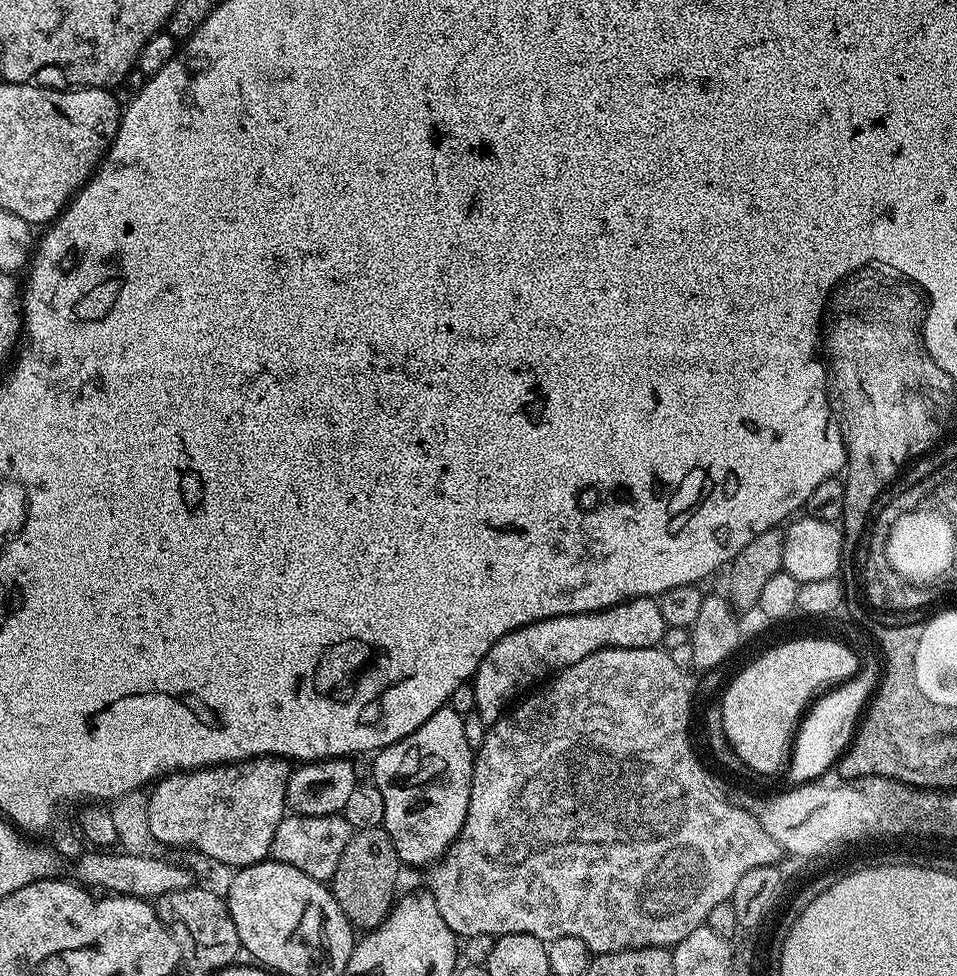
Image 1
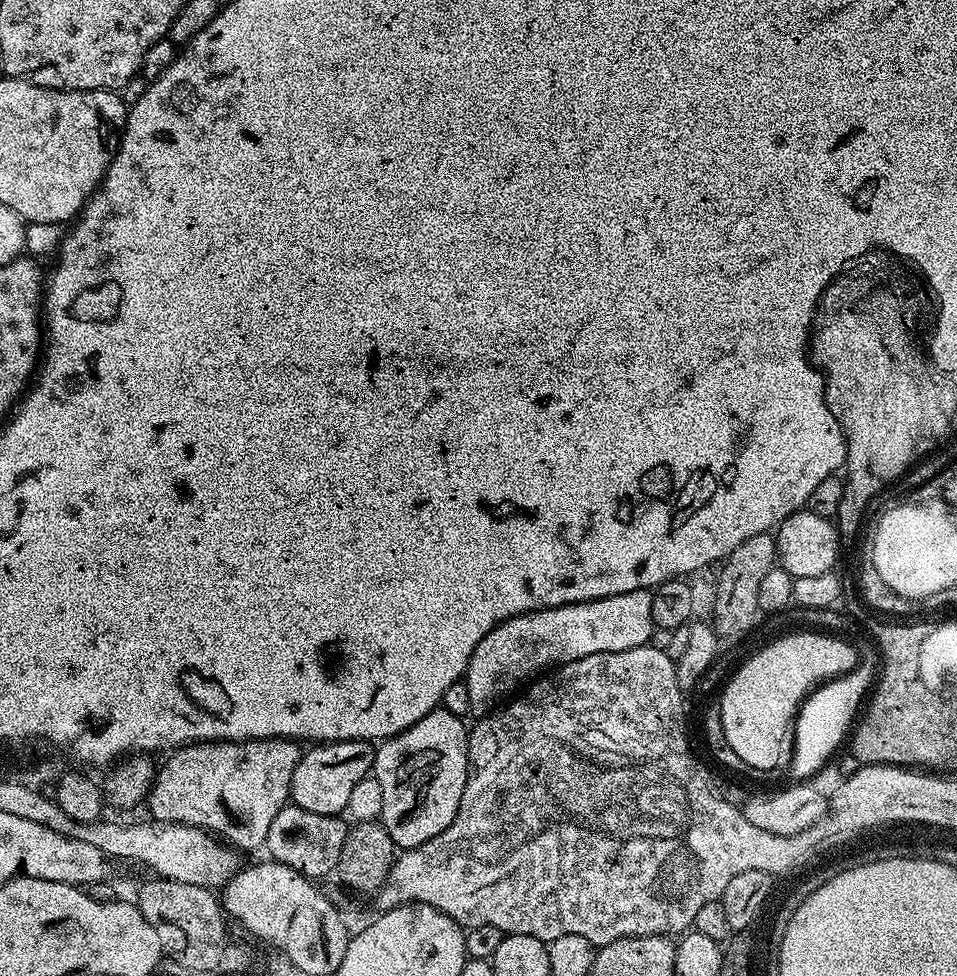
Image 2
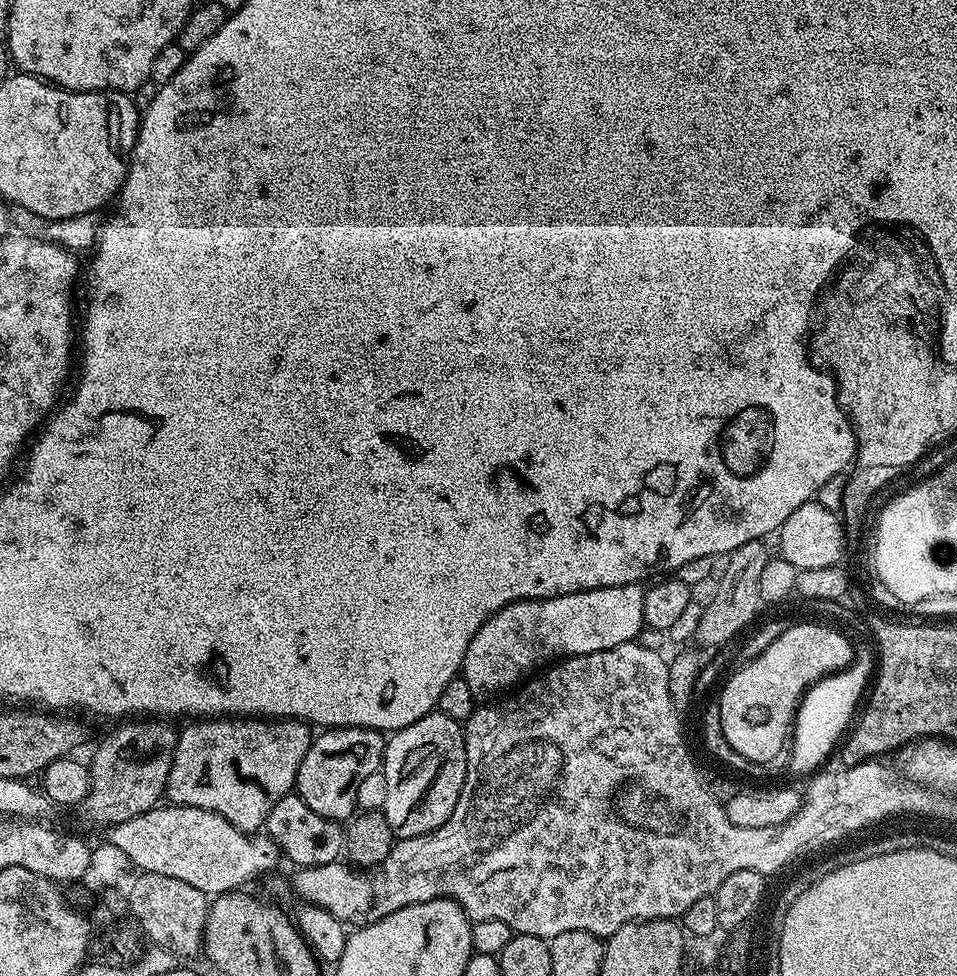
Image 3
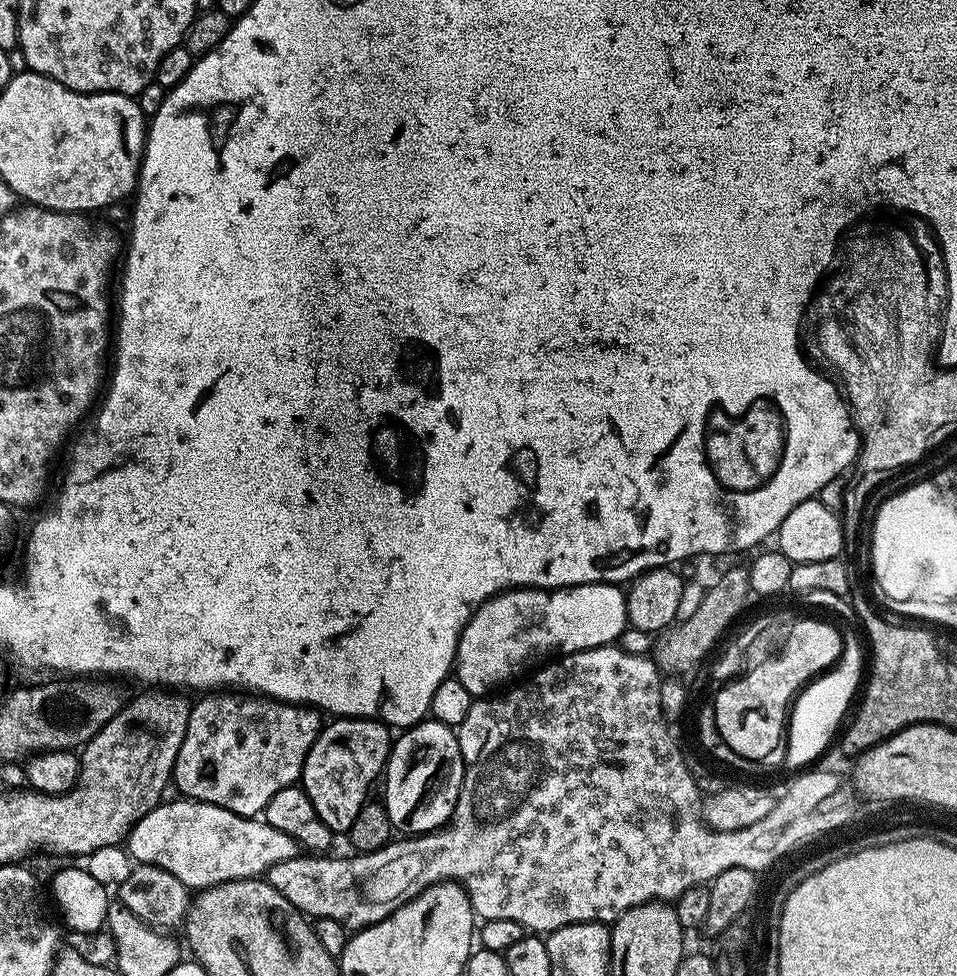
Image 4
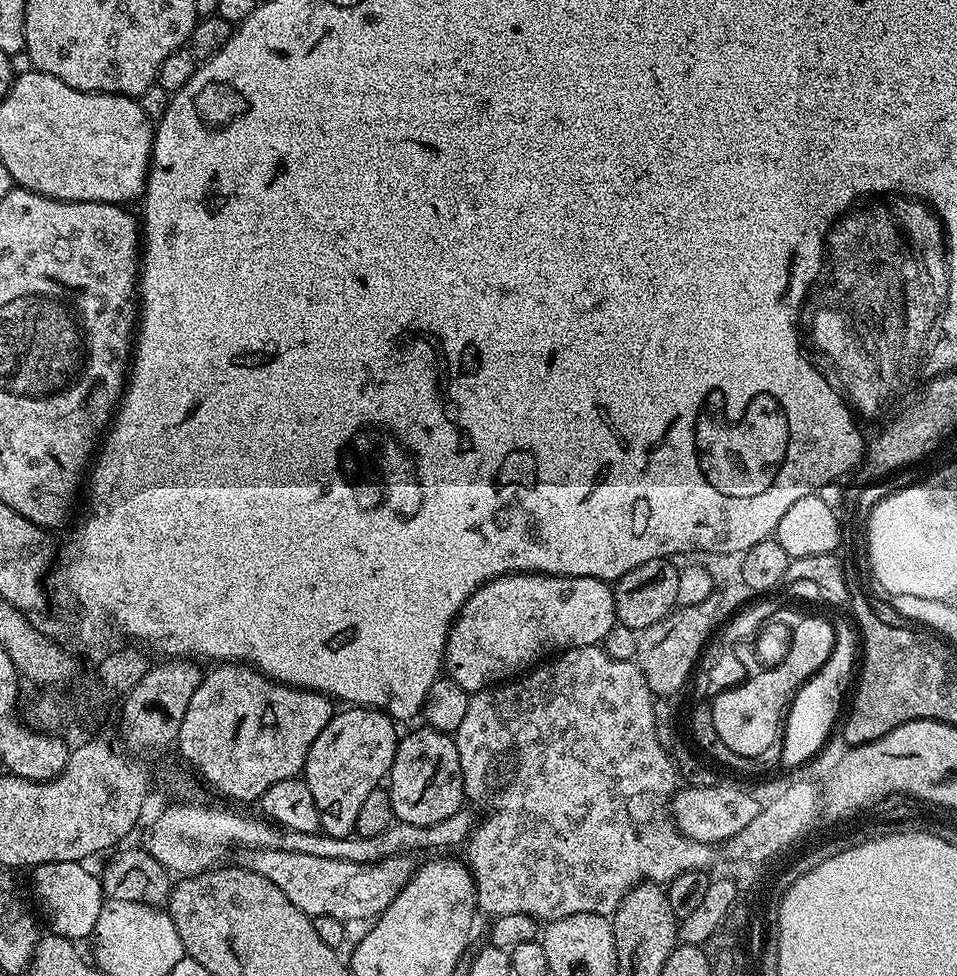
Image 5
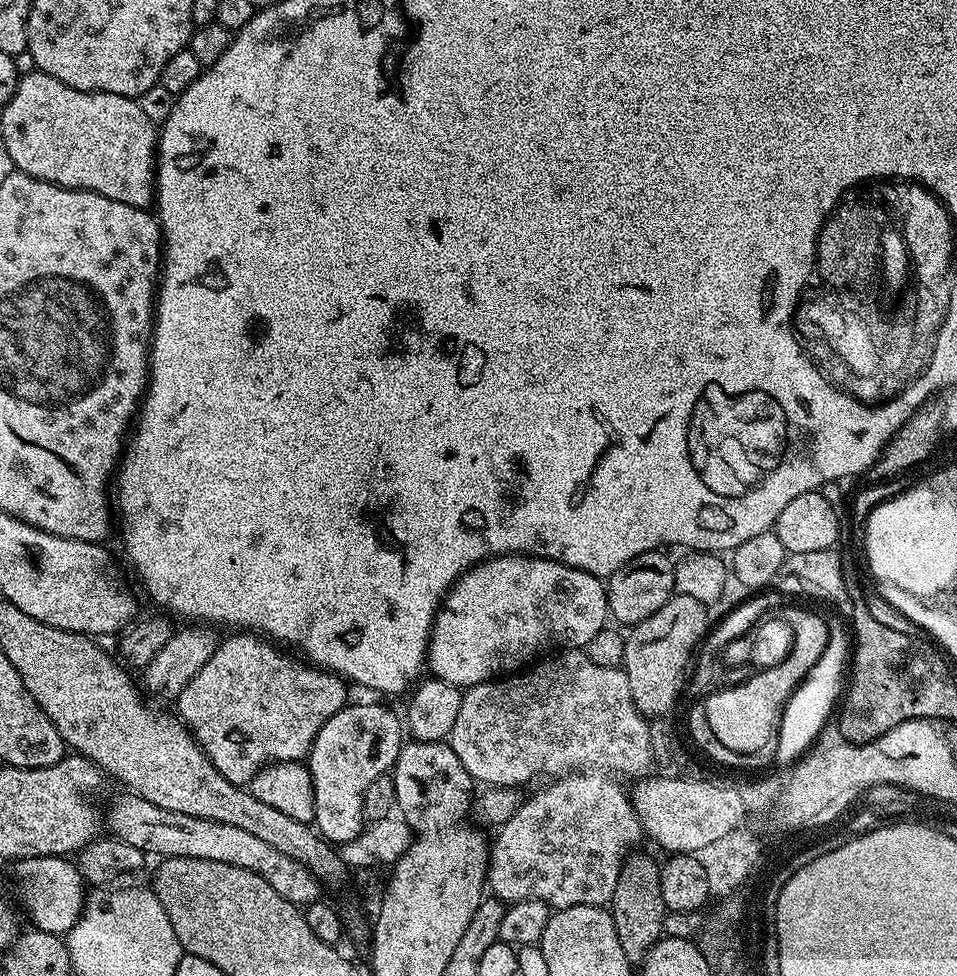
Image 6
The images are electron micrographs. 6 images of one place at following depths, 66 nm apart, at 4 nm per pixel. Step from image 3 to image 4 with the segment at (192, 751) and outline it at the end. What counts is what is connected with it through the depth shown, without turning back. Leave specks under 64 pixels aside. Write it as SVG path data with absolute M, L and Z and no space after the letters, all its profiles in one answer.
M204 694L197 700L200 701L188 710L186 736L172 767L171 783L174 788L176 784L181 797L213 803L234 814L259 817L278 790L293 787L299 781L306 754L322 727L321 713L299 704L281 704L259 694Z

